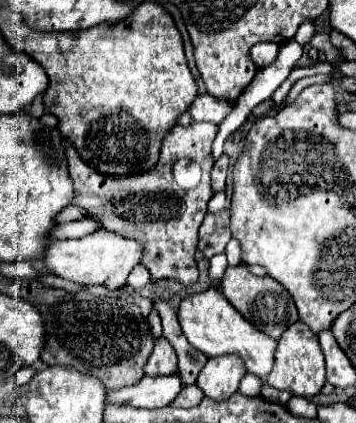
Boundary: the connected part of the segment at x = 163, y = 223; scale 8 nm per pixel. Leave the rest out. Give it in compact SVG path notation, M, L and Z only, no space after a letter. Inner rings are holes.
M192 123L188 127L176 125L170 135L162 141L160 159L154 171L146 175L134 175L134 179L102 179L96 171L90 171L82 163L80 155L68 147L68 165L74 179L74 203L80 205L86 215L96 217L104 229L118 231L120 235L130 235L144 243L146 255L142 265L148 267L152 281L172 279L182 285L192 285L198 281L198 269L194 261L194 251L198 243L198 229L208 213L208 201L212 199L212 143L216 139L216 123ZM178 159L194 159L202 167L202 181L194 189L182 189L174 181L172 165Z

